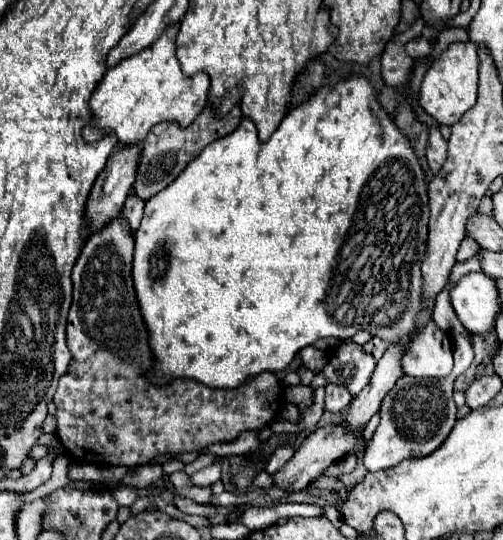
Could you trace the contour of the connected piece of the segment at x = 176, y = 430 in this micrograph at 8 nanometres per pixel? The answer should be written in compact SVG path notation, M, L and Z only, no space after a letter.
M118 217L86 239L82 255L78 255L78 263L74 265L74 299L66 327L66 339L74 363L70 363L70 371L62 375L52 399L56 403L56 435L64 451L90 463L138 467L152 463L154 457L160 455L180 455L200 451L210 443L232 441L242 431L258 431L274 419L280 407L280 381L274 373L260 373L238 389L210 389L192 379L174 379L170 385L160 387L146 377L146 371L152 365L152 355L148 347L148 331L132 285L132 253L134 235Z

